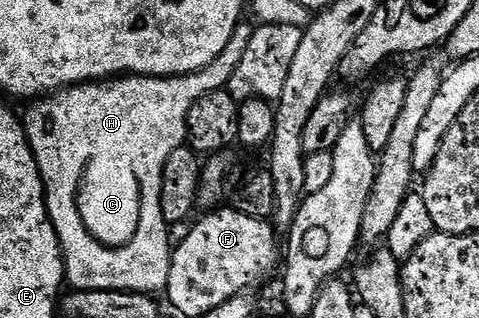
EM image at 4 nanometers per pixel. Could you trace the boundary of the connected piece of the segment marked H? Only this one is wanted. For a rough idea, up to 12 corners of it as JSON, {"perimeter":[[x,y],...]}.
{"perimeter":[[254,26],[182,77],[122,75],[46,95],[23,117],[37,161],[141,178],[142,246],[87,289],[169,284],[167,155],[228,86]]}

